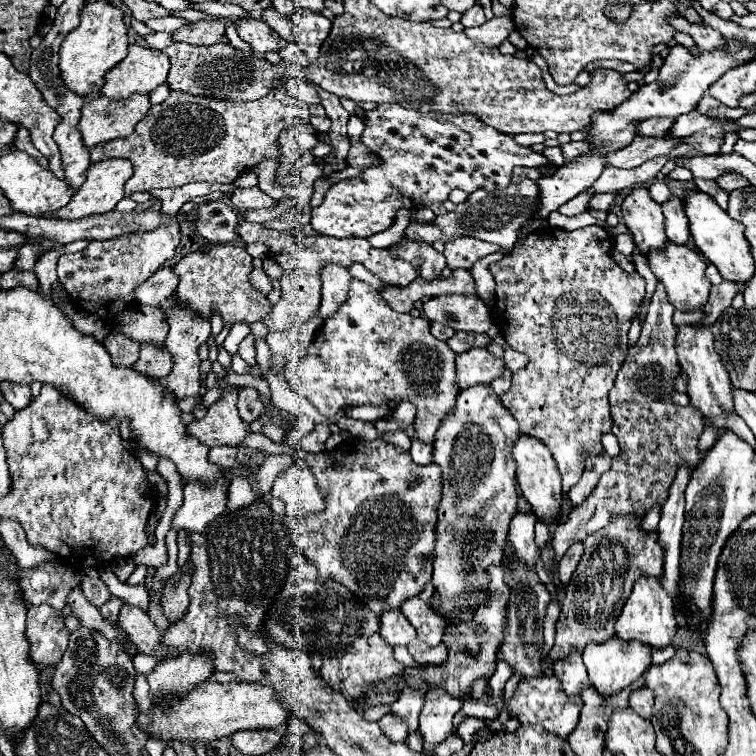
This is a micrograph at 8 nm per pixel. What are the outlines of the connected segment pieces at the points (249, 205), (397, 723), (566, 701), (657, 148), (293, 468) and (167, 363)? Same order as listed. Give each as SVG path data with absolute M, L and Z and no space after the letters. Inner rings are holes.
M259 186L255 188L245 188L245 190L235 190L231 194L231 204L237 210L255 210L255 208L271 208L271 204L275 204L275 200L267 194L263 194L259 190Z
M387 714L383 720L379 720L379 726L383 728L383 732L393 740L393 742L405 742L409 736L407 730L407 722L395 714Z
M541 676L541 678L529 678L529 680L521 680L515 694L511 696L511 700L507 702L507 712L511 718L517 718L523 726L533 726L533 724L541 724L547 732L555 732L557 736L567 738L573 728L579 722L579 698L575 696L567 696L561 688L561 682L557 676Z
M635 136L635 140L629 146L607 154L607 166L635 168L649 158L667 154L675 144L677 144L677 140L669 140L669 138L645 138L645 136L641 138L641 136Z
M293 462L273 484L271 494L287 506L287 518L305 518L325 510L325 498L317 490L317 482L305 462Z
M141 344L141 356L133 364L133 370L137 370L143 376L149 376L153 380L161 380L171 372L173 360L171 354L165 352L165 348L155 348L151 344Z

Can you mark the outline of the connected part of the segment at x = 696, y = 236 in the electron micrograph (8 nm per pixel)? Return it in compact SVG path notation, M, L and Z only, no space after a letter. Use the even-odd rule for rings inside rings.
M695 190L687 192L685 214L689 218L691 236L697 244L697 248L703 252L703 256L709 262L713 262L717 266L723 280L747 284L755 276L755 262L753 262L753 256L749 252L747 240L743 236L743 226L737 220L733 220L727 212L723 212L717 206L717 202L705 192L695 192Z

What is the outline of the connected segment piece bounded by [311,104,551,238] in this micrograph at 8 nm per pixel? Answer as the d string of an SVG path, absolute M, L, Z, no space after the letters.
M381 104L373 112L367 112L363 142L381 158L377 166L369 166L361 176L351 180L341 180L329 188L321 206L311 210L311 226L315 232L333 238L347 236L369 236L383 232L395 222L395 214L401 208L413 206L431 206L443 204L451 190L461 188L475 192L479 188L503 190L511 184L511 170L519 164L523 166L549 166L551 162L535 152L533 148L519 146L511 136L483 124L477 116L459 114L459 116L435 116L435 112L417 112L407 110L399 104Z

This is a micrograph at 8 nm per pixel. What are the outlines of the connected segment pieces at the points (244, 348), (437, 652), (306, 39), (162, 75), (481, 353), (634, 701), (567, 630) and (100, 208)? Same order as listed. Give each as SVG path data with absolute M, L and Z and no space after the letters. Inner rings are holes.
M251 334L241 342L241 346L239 346L239 356L241 356L247 364L251 364L251 360L255 360L255 338L253 338Z
M413 640L409 646L409 652L413 654L413 658L421 664L421 666L441 666L447 662L447 646L439 644L439 646L429 646L423 644L421 640Z
M297 6L291 20L293 20L295 42L307 54L309 62L315 62L319 56L319 48L321 48L323 40L329 36L331 20L325 18L321 12L311 12L311 10L301 8L301 6Z
M131 44L125 60L119 62L115 68L111 68L111 72L107 72L103 94L111 100L127 100L131 94L145 94L147 96L147 94L151 94L151 90L165 84L167 72L169 72L169 56L165 52L149 50L139 44Z
M475 348L459 354L455 358L455 368L455 384L459 390L463 390L475 384L491 384L493 380L501 378L505 362L501 358L495 358L489 350Z
M641 688L641 690L633 690L629 696L629 706L641 716L641 718L649 718L651 710L653 710L653 692L649 688Z
M617 516L605 528L593 532L583 540L583 556L573 574L571 584L565 588L565 604L557 620L555 646L549 658L563 660L571 648L585 648L587 644L607 642L613 636L613 624L625 606L633 584L641 576L663 576L663 548L655 532L643 532L639 516Z
M103 160L91 164L87 170L85 184L77 190L71 202L47 214L47 218L83 218L89 214L105 214L111 212L117 202L125 196L125 182L131 176L131 162L127 160Z

